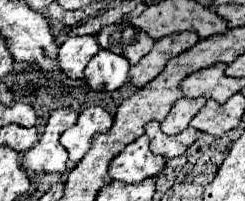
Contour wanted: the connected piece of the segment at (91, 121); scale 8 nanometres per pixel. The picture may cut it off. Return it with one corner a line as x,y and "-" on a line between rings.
86,107
78,121
62,133
62,145
70,153
70,161
78,163
90,149
92,137
96,133
106,133
112,127
112,115
102,107

